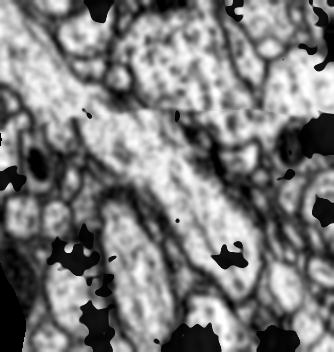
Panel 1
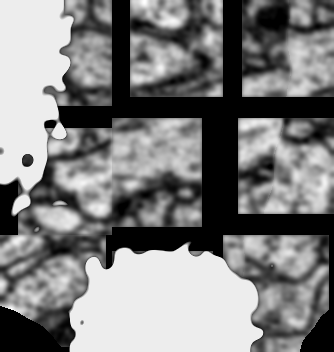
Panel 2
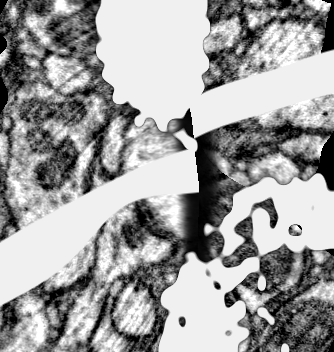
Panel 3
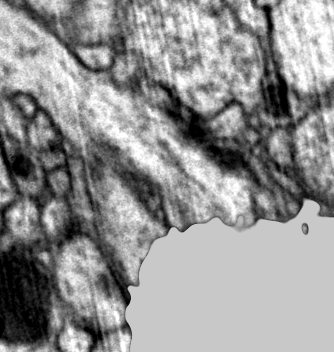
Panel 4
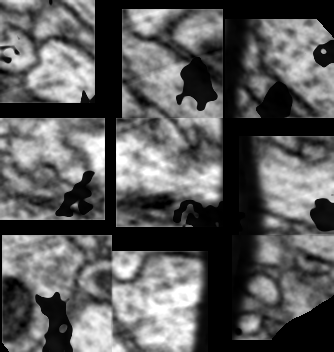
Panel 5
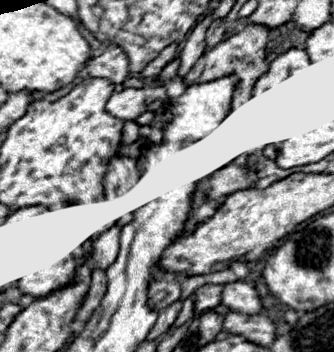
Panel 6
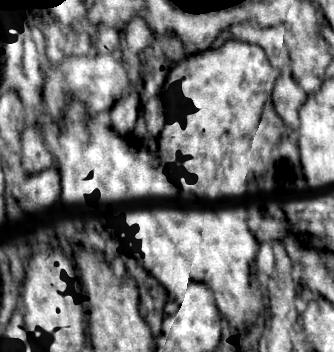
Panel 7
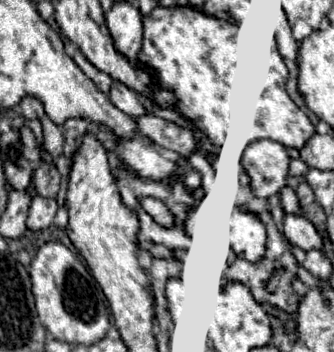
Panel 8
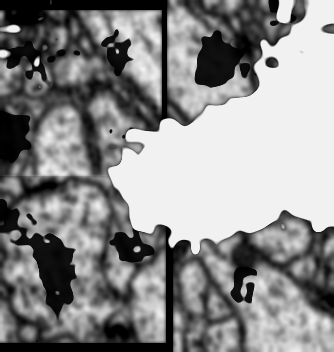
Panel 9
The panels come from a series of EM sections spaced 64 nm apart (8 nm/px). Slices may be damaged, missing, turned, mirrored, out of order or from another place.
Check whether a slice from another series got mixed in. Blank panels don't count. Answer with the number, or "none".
3

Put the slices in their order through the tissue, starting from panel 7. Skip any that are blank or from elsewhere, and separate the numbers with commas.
7, 9, 2, 1, 4, 5, 6, 8

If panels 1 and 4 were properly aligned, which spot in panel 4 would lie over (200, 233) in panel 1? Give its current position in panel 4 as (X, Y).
(200, 204)

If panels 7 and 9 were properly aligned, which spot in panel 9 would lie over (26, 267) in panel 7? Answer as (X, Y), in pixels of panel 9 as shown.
(40, 126)

